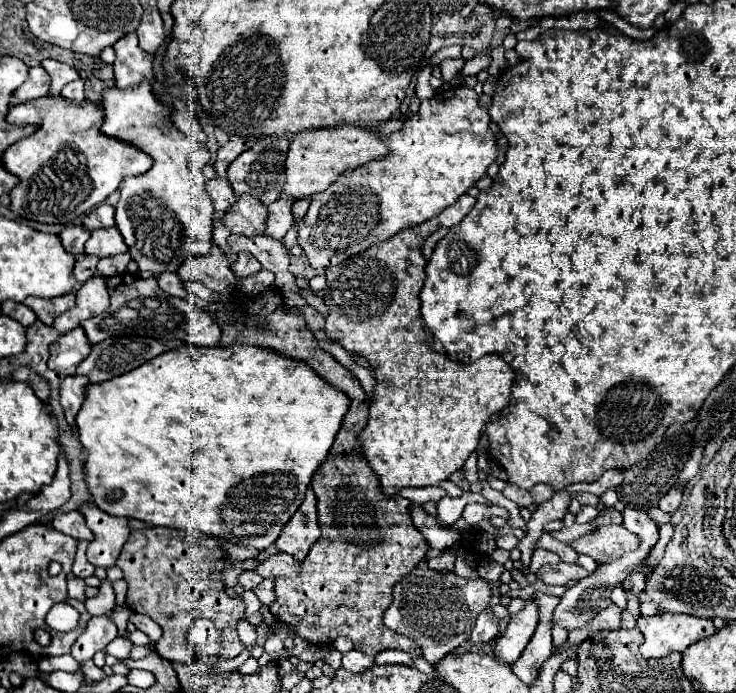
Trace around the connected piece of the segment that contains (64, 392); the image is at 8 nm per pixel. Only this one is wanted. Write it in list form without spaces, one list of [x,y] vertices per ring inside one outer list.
[[[72,375],[66,377],[60,385],[60,403],[64,407],[66,413],[66,421],[72,429],[76,429],[76,413],[84,403],[84,395],[86,395],[86,387],[88,387],[88,377],[82,375]]]

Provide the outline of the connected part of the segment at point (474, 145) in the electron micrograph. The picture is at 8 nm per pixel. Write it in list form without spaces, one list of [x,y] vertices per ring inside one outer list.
[[[466,85],[442,91],[436,97],[422,101],[420,111],[410,117],[400,131],[384,135],[382,141],[390,149],[388,155],[368,161],[368,165],[362,165],[360,169],[344,171],[326,191],[312,197],[310,209],[298,225],[298,245],[304,249],[308,263],[314,269],[338,265],[350,255],[390,239],[400,229],[414,227],[436,217],[486,175],[486,169],[496,161],[500,151],[496,135],[490,131],[488,111],[478,105],[476,91]]]

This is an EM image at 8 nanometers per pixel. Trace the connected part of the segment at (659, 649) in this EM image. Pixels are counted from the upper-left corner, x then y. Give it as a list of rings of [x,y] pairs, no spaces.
[[[658,613],[640,617],[638,629],[644,635],[640,653],[644,657],[666,657],[672,651],[684,651],[694,641],[712,635],[714,623],[706,617],[690,617],[686,613]]]

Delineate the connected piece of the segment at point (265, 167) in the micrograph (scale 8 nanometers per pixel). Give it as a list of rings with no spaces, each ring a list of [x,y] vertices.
[[[264,137],[258,141],[252,149],[246,149],[232,165],[228,167],[228,181],[236,195],[252,195],[264,205],[274,203],[280,197],[282,185],[284,185],[284,159],[286,151],[290,147],[290,141],[286,137]]]

